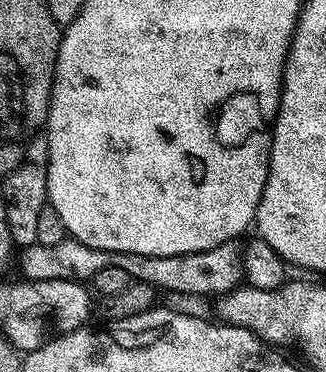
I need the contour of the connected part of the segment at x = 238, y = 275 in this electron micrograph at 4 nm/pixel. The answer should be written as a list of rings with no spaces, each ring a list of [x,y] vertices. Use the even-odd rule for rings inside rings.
[[[66,238],[58,242],[58,246],[32,244],[19,253],[18,268],[19,264],[21,270],[24,271],[23,279],[28,282],[40,280],[43,276],[49,276],[51,280],[88,282],[94,274],[98,274],[98,270],[102,270],[102,266],[122,266],[122,270],[126,270],[126,274],[135,283],[151,284],[161,293],[177,292],[180,296],[219,298],[241,287],[244,280],[244,254],[241,245],[236,240],[194,254],[147,256],[146,254],[121,254],[121,252],[94,250],[82,242]]]

